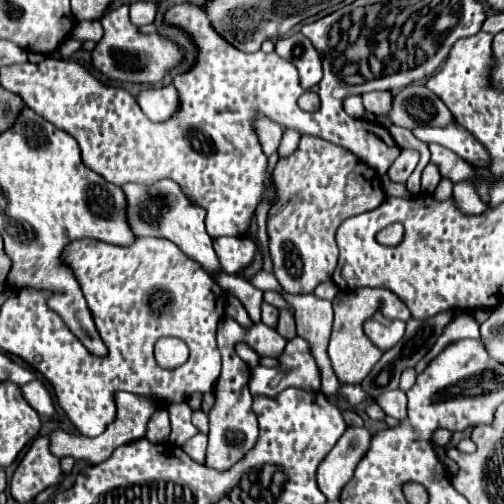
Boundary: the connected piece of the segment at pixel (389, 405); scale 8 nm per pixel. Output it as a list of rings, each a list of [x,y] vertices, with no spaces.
[[[401,390],[381,394],[377,398],[377,404],[383,408],[383,412],[387,416],[393,416],[397,420],[405,420],[405,416],[407,416],[407,398],[405,398],[405,392],[401,392]]]

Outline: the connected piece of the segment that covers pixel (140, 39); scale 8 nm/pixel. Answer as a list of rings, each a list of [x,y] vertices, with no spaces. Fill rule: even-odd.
[[[123,4],[101,18],[105,28],[103,38],[91,52],[93,66],[105,74],[109,80],[117,82],[133,82],[133,84],[155,84],[161,82],[175,66],[183,62],[183,52],[177,48],[177,42],[161,36],[161,34],[143,34],[129,20],[129,4]]]

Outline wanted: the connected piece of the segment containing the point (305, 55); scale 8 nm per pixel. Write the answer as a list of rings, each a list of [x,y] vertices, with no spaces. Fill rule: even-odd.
[[[297,32],[289,38],[279,38],[275,42],[275,52],[279,56],[285,56],[287,60],[291,60],[297,66],[297,70],[301,74],[301,84],[305,86],[305,90],[321,80],[323,70],[321,70],[319,52],[311,44],[311,40],[305,38],[301,32]]]

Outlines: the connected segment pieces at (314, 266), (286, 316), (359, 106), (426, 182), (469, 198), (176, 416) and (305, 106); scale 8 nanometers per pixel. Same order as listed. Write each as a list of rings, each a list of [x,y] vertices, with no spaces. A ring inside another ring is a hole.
[[[301,136],[299,148],[289,158],[277,162],[273,182],[277,200],[267,216],[269,252],[275,264],[275,278],[291,294],[311,294],[317,284],[331,280],[339,248],[335,230],[351,216],[375,210],[383,204],[385,192],[377,176],[365,178],[361,160],[331,142]]]
[[[279,310],[279,324],[277,324],[277,330],[281,332],[283,338],[291,340],[295,338],[295,320],[293,320],[293,312],[289,310]]]
[[[347,96],[347,98],[343,100],[343,108],[345,108],[345,112],[347,112],[349,116],[353,116],[353,118],[361,118],[363,112],[365,112],[363,102],[361,102],[361,96]]]
[[[429,162],[425,166],[425,170],[423,170],[423,176],[421,176],[421,188],[423,188],[423,192],[433,192],[437,188],[439,180],[441,180],[441,174],[437,170],[437,164]]]
[[[463,180],[453,186],[453,196],[463,204],[463,212],[481,212],[483,200],[479,198],[479,192],[475,188],[473,180]]]
[[[181,402],[181,404],[171,404],[167,410],[171,416],[171,442],[181,446],[191,436],[197,434],[197,428],[191,424],[191,408],[187,402]]]
[[[307,90],[307,92],[297,100],[297,104],[299,104],[301,110],[307,110],[307,112],[317,112],[319,106],[321,106],[319,96],[317,96],[315,92],[311,92],[311,90]]]

